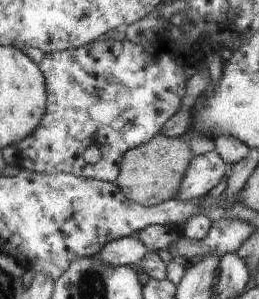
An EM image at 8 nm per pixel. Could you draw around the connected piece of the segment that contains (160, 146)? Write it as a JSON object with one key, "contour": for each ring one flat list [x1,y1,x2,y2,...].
{"contour":[[156,134,150,142,128,150,123,156,122,169,115,183,124,191,129,200,140,205,153,205,178,198,183,178,190,169,192,149,185,136,169,138]]}

